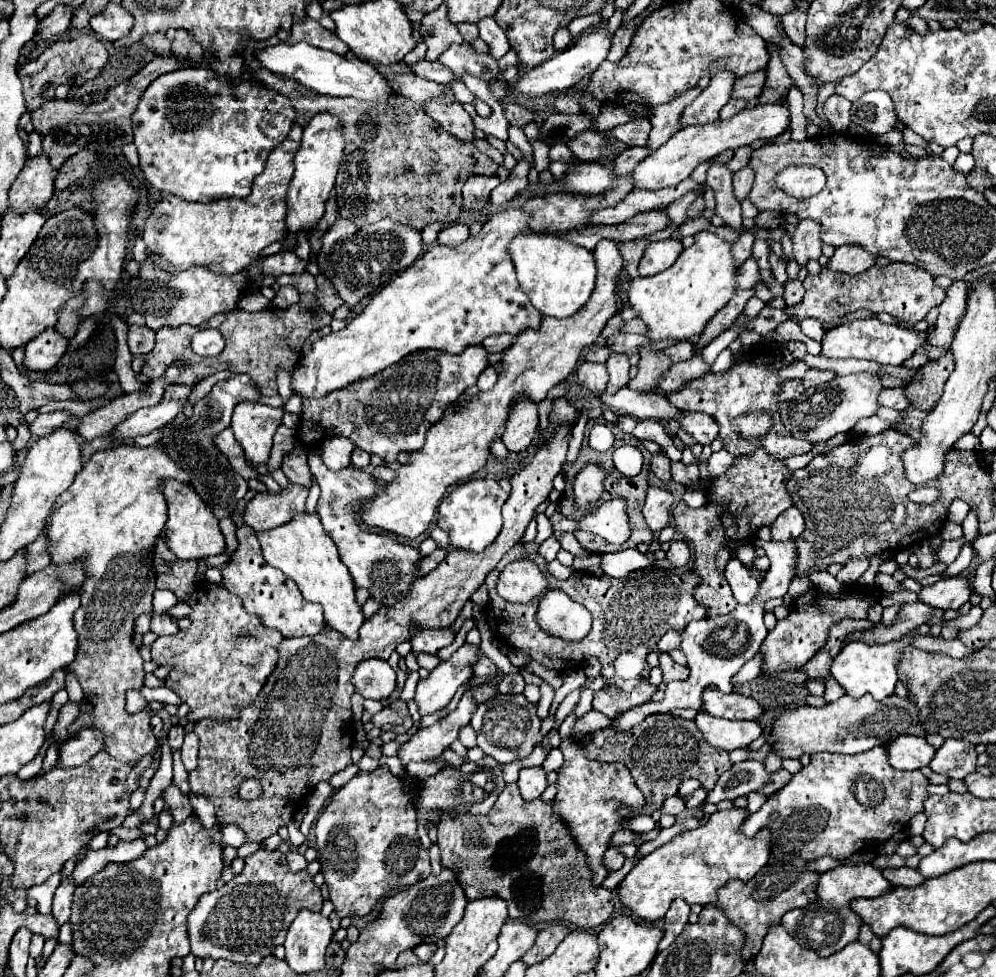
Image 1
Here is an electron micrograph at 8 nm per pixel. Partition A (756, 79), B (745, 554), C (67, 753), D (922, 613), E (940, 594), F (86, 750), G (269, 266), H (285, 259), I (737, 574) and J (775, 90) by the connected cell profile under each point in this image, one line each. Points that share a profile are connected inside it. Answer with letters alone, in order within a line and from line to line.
A
B
C F
D
E
G H
I
J

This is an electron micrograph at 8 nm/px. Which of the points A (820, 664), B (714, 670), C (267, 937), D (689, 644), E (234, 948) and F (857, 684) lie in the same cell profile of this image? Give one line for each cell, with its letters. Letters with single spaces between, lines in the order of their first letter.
A
B D
C E
F

